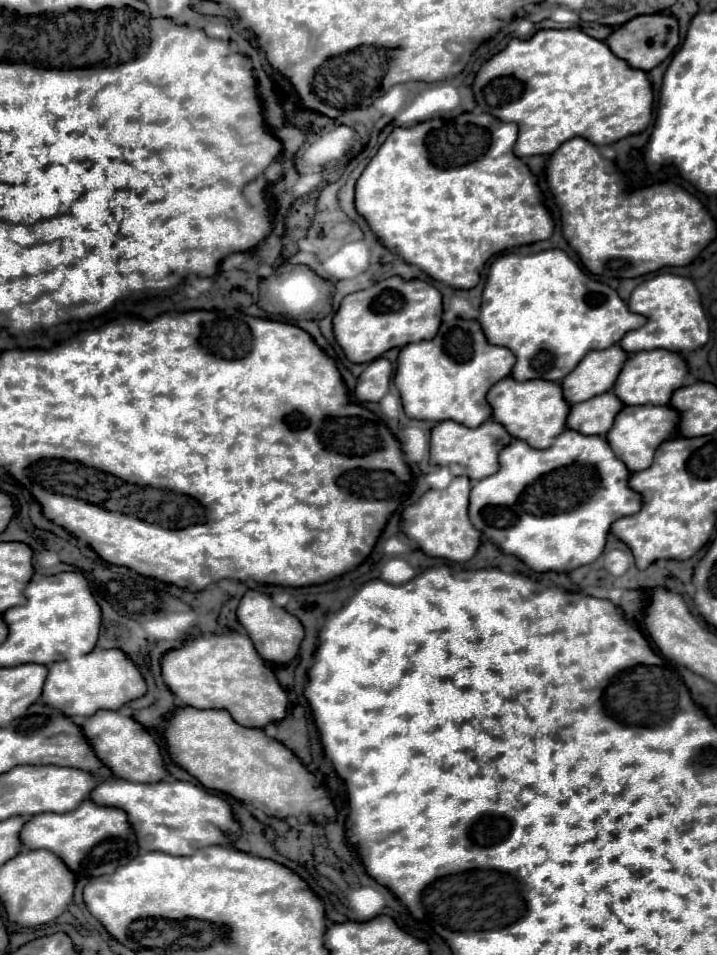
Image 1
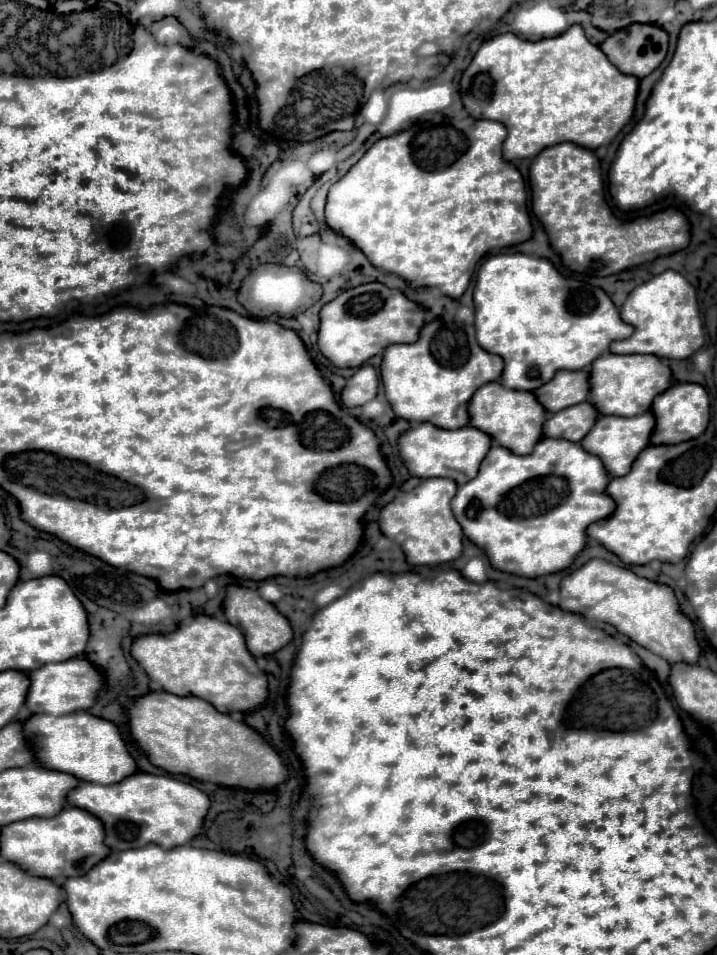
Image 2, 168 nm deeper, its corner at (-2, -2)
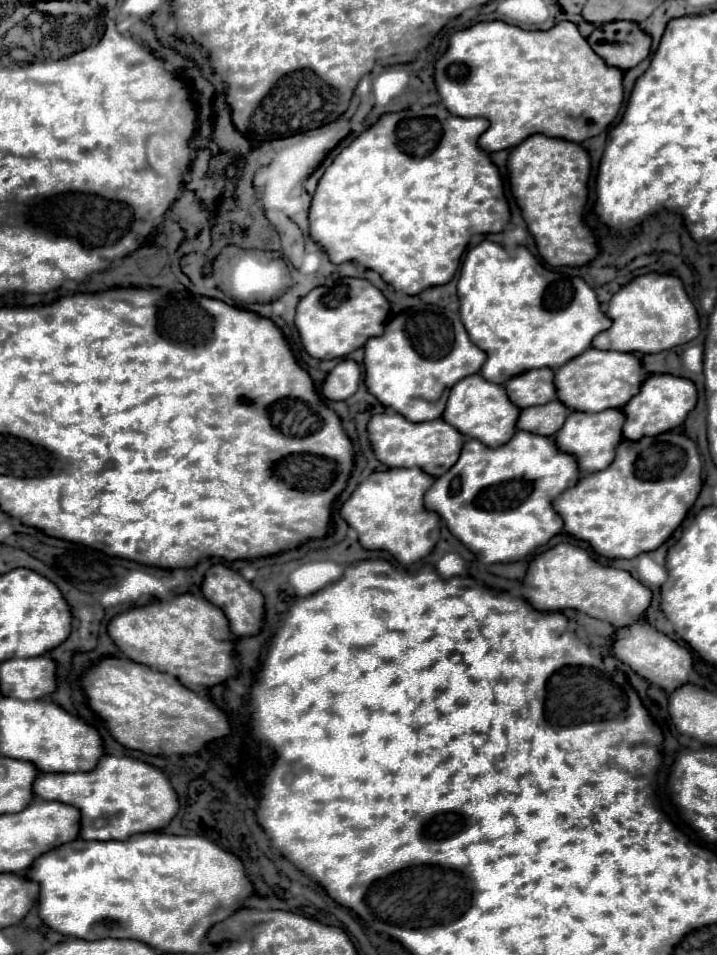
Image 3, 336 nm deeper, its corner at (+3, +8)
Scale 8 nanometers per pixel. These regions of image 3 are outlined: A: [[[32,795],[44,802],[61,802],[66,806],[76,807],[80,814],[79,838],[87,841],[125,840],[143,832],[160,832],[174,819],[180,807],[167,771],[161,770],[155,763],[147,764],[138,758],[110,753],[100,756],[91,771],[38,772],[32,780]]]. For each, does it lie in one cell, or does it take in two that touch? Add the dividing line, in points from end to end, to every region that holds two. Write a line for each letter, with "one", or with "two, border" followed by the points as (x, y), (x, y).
A: one

